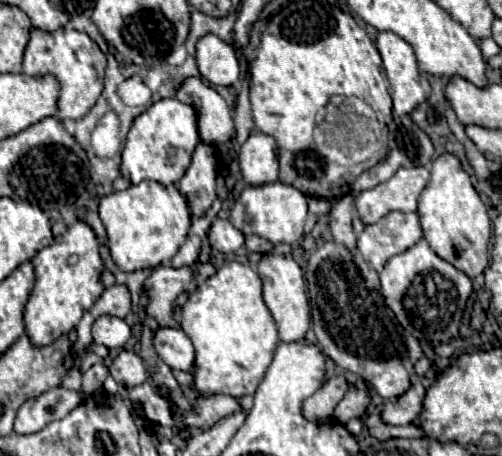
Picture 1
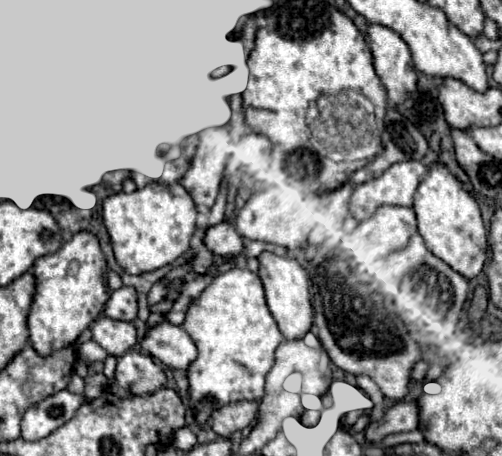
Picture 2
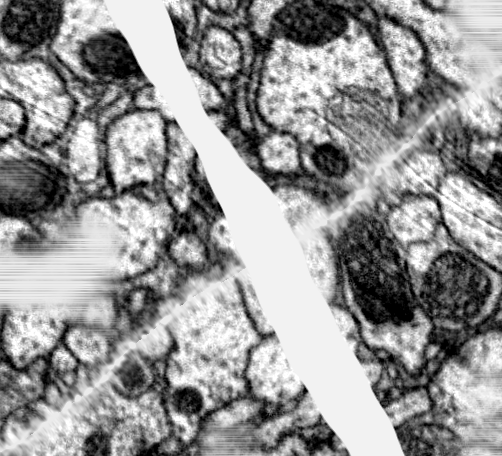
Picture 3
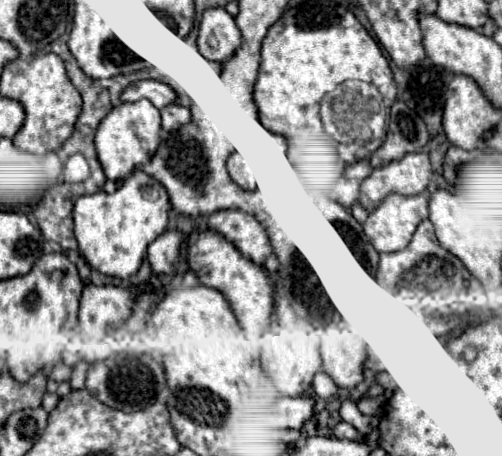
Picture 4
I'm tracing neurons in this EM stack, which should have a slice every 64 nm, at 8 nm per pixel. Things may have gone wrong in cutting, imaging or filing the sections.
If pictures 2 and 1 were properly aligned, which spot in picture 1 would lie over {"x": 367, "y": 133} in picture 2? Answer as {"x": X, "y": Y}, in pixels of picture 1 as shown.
{"x": 372, "y": 137}

